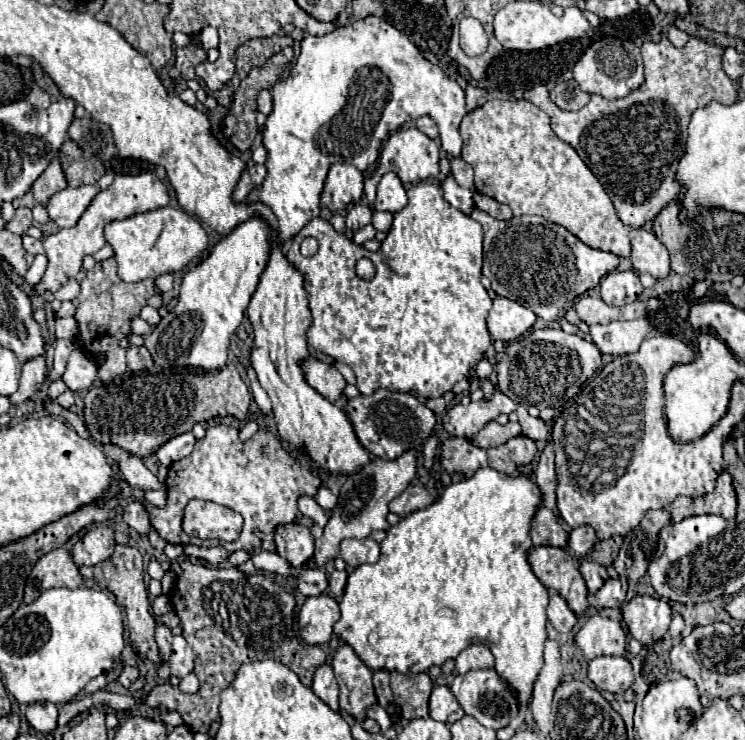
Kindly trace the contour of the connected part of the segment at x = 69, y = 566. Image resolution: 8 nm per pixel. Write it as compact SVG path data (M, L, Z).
M64 548L44 554L26 580L24 604L34 602L48 588L80 588L84 584L78 566Z

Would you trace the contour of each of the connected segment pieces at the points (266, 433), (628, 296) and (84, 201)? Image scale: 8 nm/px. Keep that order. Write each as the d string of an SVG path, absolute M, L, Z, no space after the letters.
M208 426L204 440L198 440L192 454L174 462L168 470L166 488L168 502L164 508L156 510L146 500L140 500L148 514L152 526L158 534L170 544L196 544L196 546L216 546L220 540L200 540L192 538L182 530L184 508L190 498L212 500L244 516L244 532L234 542L222 542L228 552L248 550L254 552L260 548L260 534L270 534L278 524L296 522L302 514L296 506L296 500L306 494L314 496L320 486L320 478L312 476L308 468L302 468L288 452L282 450L282 442L270 434L270 430L258 430L252 440L240 442L238 430L232 426Z
M612 270L600 282L602 300L610 306L624 306L624 304L634 302L642 294L642 290L644 288L642 288L636 272Z
M68 186L56 192L46 204L50 220L56 222L60 228L74 226L98 192L100 188L96 186L78 186L78 188Z

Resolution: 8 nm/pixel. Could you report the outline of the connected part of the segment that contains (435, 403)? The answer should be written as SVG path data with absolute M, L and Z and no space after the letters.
M446 392L442 398L430 398L430 400L426 400L426 406L428 406L430 410L434 410L436 414L442 414L442 412L446 412L448 406L452 404L452 398L454 398L454 394L452 394L452 392Z

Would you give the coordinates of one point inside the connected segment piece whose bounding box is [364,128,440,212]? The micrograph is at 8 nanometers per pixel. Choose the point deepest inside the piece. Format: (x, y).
(413, 156)

